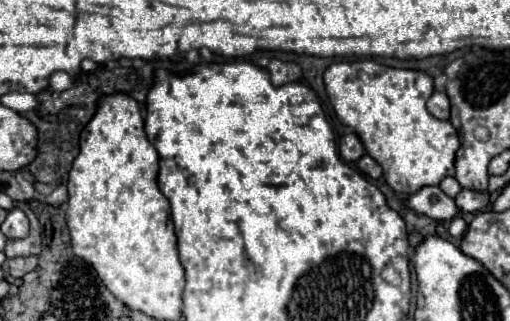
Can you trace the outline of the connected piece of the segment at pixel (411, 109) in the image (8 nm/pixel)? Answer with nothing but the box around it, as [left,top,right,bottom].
[323,59,459,195]

